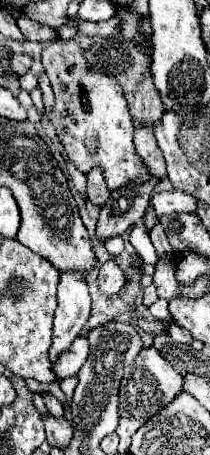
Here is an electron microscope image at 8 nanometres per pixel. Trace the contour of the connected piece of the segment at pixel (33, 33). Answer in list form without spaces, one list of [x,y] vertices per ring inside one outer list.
[[[21,16],[17,20],[17,24],[19,24],[21,32],[27,36],[27,40],[31,40],[31,42],[49,42],[49,40],[53,40],[57,36],[55,28],[39,24],[39,22],[35,22],[35,20],[27,18],[27,16]]]

